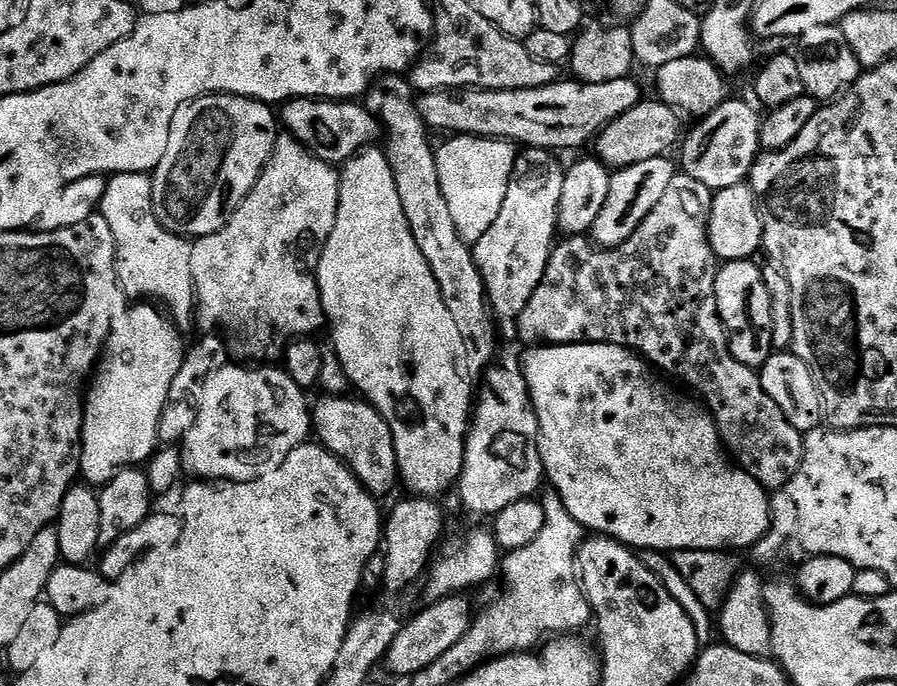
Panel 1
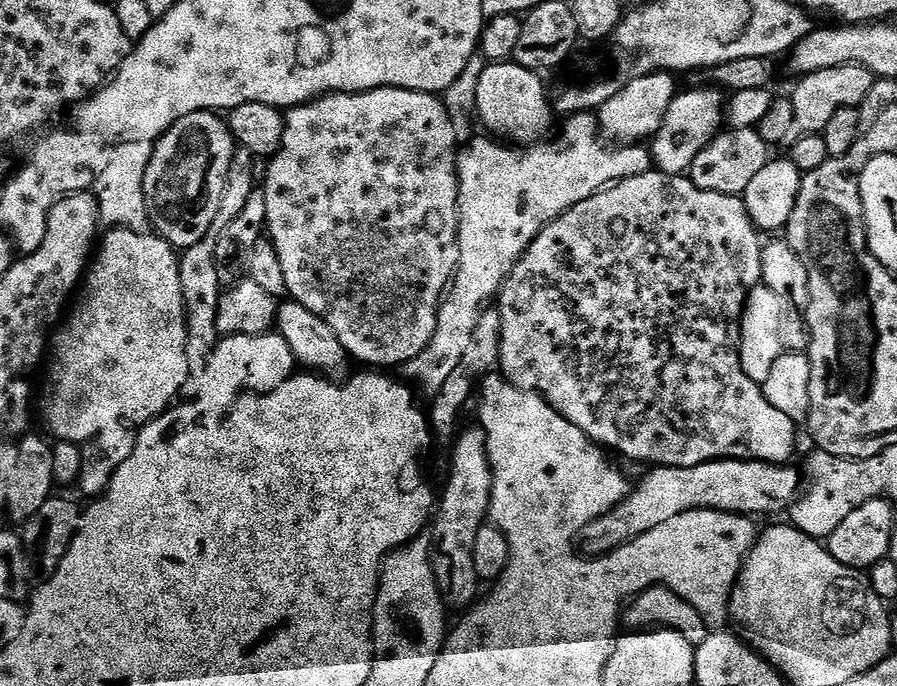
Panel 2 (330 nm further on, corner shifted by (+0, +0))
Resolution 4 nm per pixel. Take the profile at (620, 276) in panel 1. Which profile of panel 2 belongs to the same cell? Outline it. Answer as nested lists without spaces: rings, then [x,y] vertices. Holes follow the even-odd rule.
[[[653,170],[641,176],[631,176],[629,180],[622,180],[618,184],[605,188],[602,192],[595,192],[590,198],[578,202],[578,206],[566,210],[566,214],[562,214],[557,220],[550,222],[540,231],[538,238],[534,238],[534,242],[522,254],[522,258],[514,266],[514,270],[509,274],[507,282],[504,283],[503,288],[498,293],[498,301],[500,300],[498,311],[502,318],[502,346],[500,347],[499,371],[504,371],[501,372],[503,379],[513,384],[515,388],[521,388],[524,392],[540,393],[555,412],[562,414],[562,418],[566,418],[574,426],[578,426],[578,430],[582,430],[582,434],[588,437],[593,445],[603,446],[605,449],[613,448],[618,455],[625,456],[628,460],[637,460],[640,464],[648,464],[647,466],[658,468],[669,468],[670,466],[689,468],[690,466],[705,464],[711,460],[761,460],[763,464],[787,465],[791,461],[788,459],[796,452],[798,424],[792,421],[790,417],[787,417],[786,414],[776,410],[767,401],[767,398],[764,397],[763,387],[753,382],[750,378],[746,378],[746,370],[742,370],[742,362],[740,361],[740,319],[744,313],[744,301],[748,299],[748,293],[761,283],[763,274],[762,258],[760,257],[762,249],[761,233],[748,217],[748,211],[740,196],[702,190],[698,186],[694,186],[694,182],[687,175],[678,175],[682,176],[667,176],[664,172]]]

